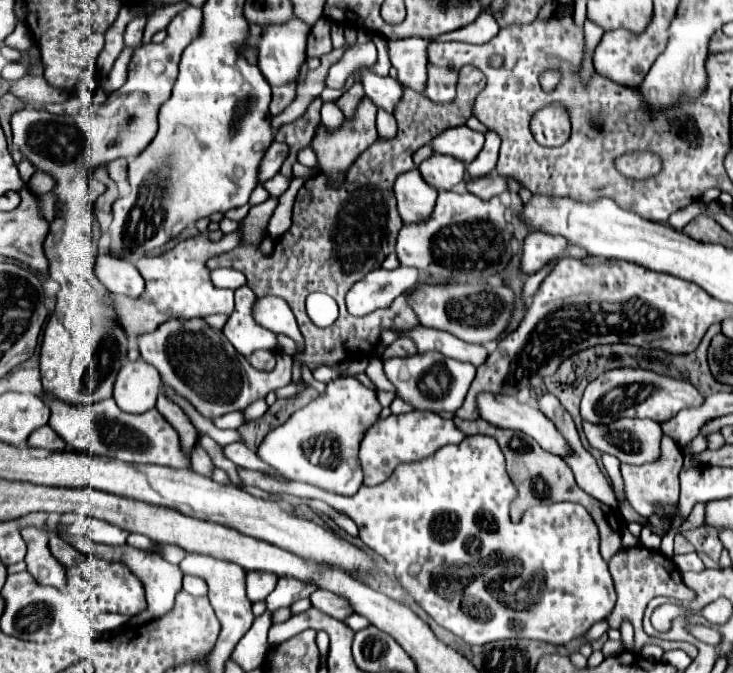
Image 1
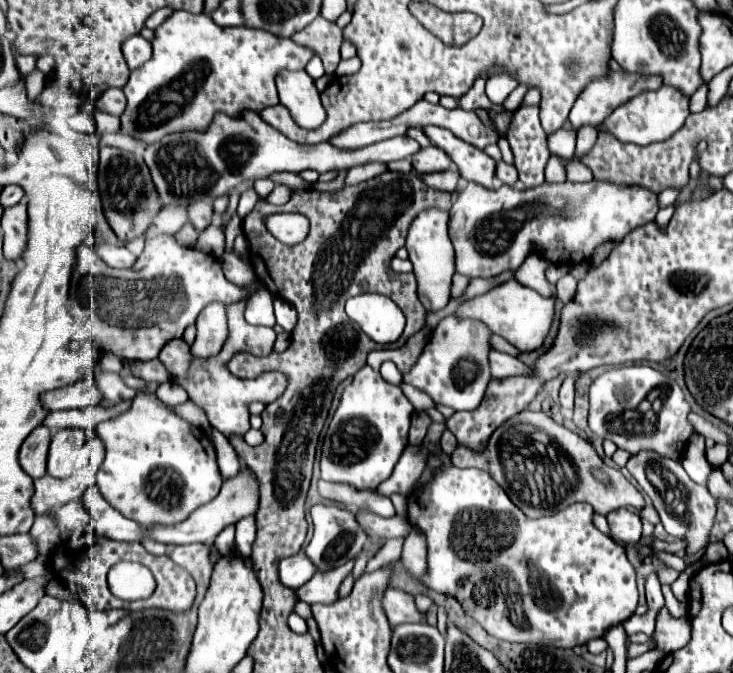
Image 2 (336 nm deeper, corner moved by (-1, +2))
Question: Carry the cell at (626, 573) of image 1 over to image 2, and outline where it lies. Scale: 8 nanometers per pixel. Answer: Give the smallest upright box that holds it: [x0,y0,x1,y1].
[654,609,690,653]

